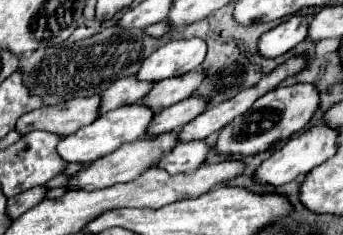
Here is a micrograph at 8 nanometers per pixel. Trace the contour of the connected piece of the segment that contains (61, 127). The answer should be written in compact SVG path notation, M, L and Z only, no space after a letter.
M99 95L95 97L75 97L55 107L41 107L31 113L25 113L17 121L19 135L27 135L31 131L49 131L55 135L71 135L79 127L85 127L95 121L99 107Z

